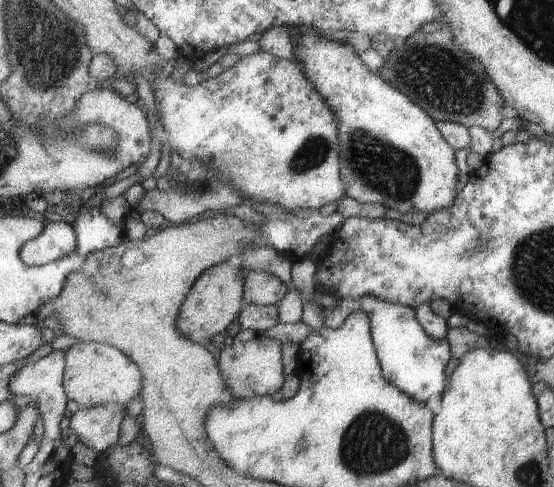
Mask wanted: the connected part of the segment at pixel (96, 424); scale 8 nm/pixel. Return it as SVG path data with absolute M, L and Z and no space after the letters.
M99 404L71 414L71 428L83 444L103 454L109 452L109 448L113 448L119 440L125 416L127 406L123 404Z

